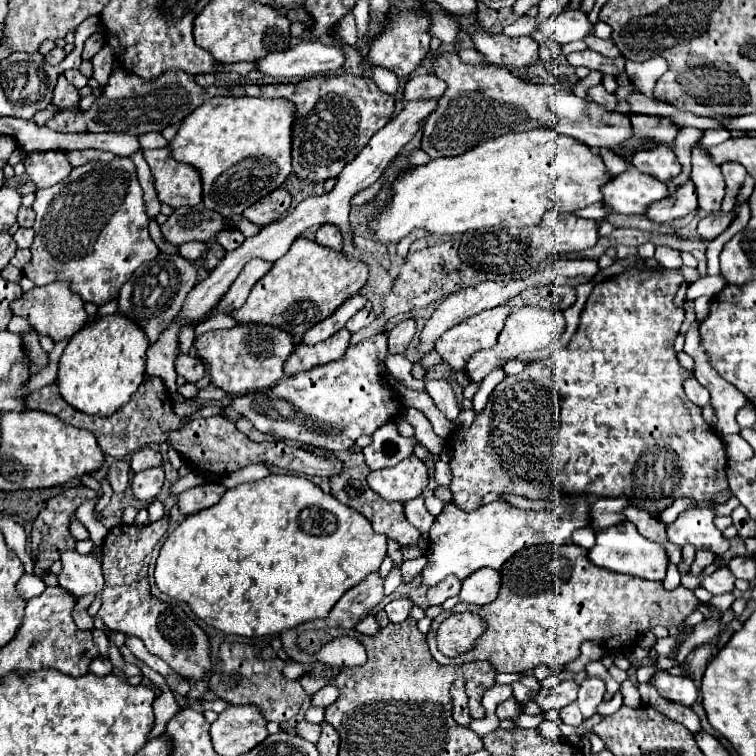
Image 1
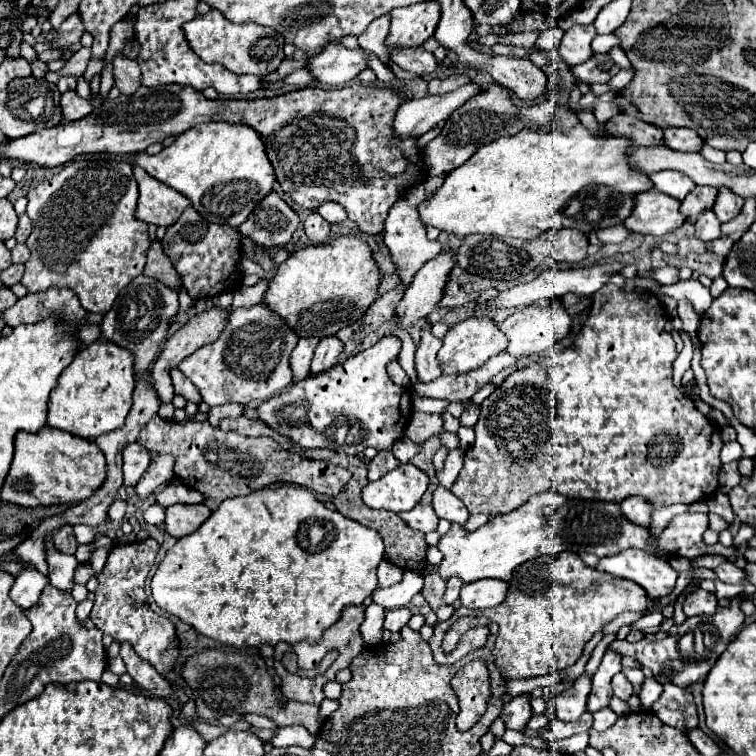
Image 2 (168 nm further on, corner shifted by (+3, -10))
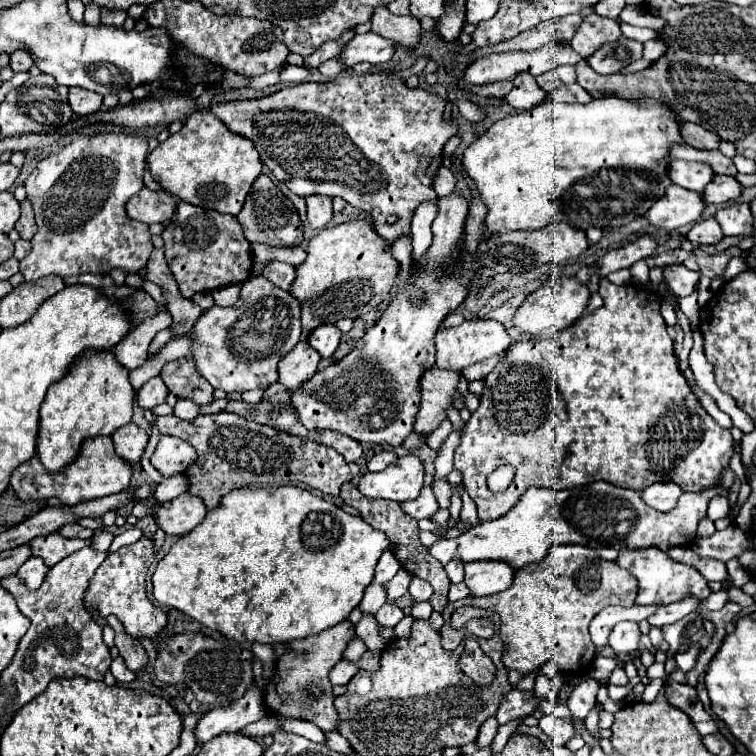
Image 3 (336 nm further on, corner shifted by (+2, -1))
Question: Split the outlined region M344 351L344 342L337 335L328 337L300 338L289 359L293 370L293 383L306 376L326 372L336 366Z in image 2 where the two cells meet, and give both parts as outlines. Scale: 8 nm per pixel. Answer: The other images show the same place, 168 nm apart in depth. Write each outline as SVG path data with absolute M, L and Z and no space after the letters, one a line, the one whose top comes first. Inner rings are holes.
M337 335L323 337L314 352L310 364L310 375L326 372L326 370L336 366L339 362L339 356L343 351L344 342L341 342Z
M319 337L298 339L289 359L289 364L293 370L293 383L310 375L310 364L319 343L321 343Z

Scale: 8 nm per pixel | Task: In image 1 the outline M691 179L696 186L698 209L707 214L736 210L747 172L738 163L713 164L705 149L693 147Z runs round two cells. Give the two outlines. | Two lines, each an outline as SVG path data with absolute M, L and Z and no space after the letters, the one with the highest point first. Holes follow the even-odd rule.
M693 147L691 179L696 186L698 209L707 214L721 211L725 196L725 181L720 166L713 164L705 149Z
M724 163L720 166L725 181L725 196L721 205L721 211L730 212L736 210L738 195L744 186L747 172L738 163Z

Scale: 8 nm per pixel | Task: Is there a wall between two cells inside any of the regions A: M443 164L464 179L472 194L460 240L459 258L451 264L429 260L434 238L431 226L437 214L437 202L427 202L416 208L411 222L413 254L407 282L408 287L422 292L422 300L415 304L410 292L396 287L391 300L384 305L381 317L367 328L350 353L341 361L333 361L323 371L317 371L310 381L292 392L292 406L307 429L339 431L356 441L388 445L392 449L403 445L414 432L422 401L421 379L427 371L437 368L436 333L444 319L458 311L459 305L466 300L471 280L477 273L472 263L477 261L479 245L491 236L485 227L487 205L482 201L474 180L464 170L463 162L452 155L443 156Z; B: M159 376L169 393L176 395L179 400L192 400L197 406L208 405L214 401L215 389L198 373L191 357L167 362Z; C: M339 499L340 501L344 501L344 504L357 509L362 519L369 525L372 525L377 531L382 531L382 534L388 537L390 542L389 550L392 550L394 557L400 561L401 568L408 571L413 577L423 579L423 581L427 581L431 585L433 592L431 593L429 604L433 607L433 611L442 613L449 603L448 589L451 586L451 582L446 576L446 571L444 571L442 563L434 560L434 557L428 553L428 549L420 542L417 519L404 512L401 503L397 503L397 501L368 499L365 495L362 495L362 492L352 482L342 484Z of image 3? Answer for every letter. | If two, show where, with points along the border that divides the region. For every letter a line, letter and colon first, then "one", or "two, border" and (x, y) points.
A: one
B: one
C: one

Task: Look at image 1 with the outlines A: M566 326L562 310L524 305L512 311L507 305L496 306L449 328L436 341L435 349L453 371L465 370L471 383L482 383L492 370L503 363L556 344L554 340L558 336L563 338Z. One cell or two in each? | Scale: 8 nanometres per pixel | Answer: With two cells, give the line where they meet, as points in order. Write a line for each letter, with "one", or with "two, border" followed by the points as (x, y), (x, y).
A: two, border (511, 310), (495, 342), (490, 347), (478, 350), (465, 364), (465, 369)

